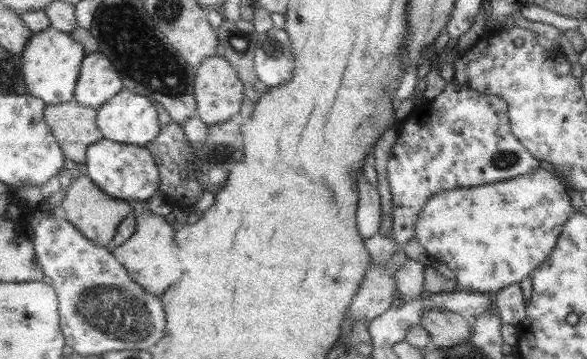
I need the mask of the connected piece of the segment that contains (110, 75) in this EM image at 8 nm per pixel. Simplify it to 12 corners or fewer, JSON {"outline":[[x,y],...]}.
{"outline":[[104,52],[87,55],[75,99],[101,108],[124,88]]}

